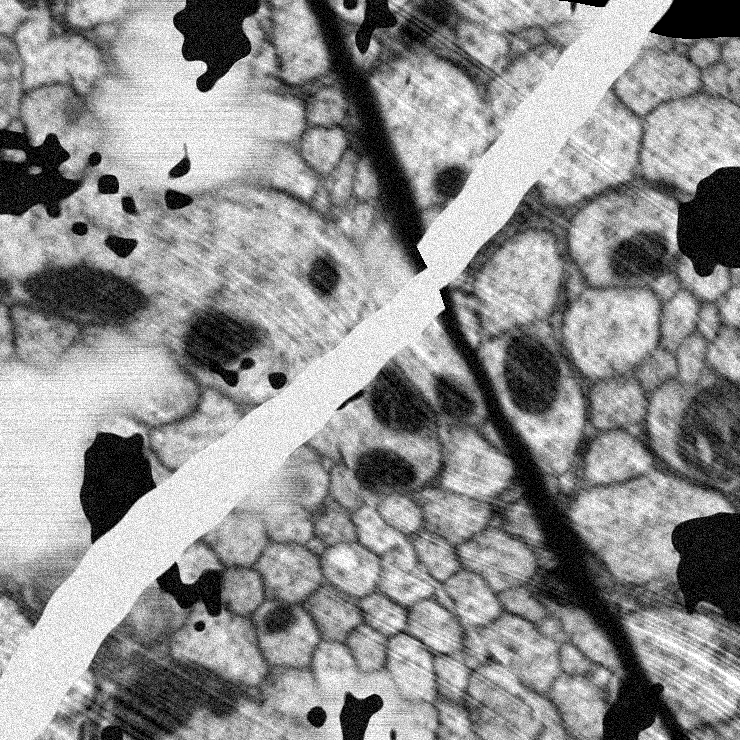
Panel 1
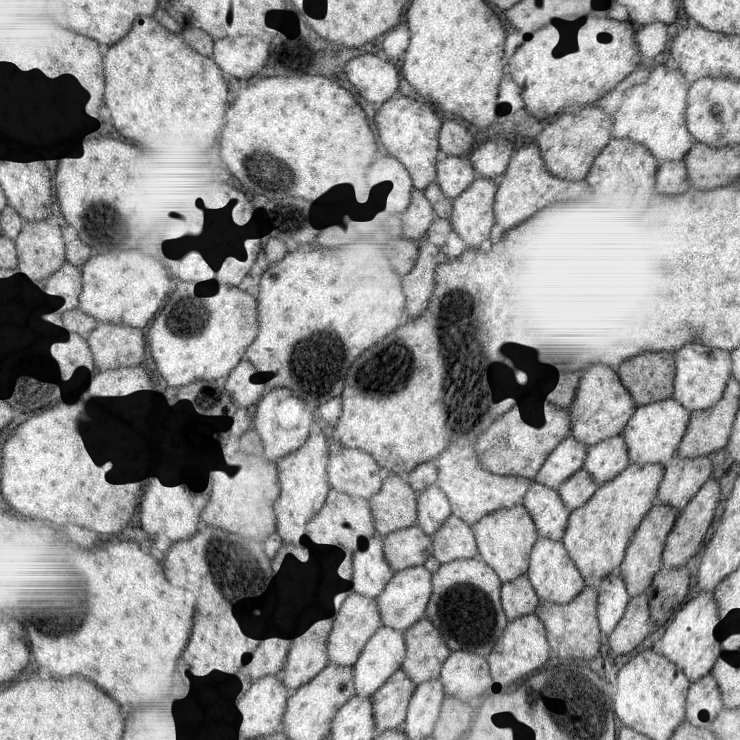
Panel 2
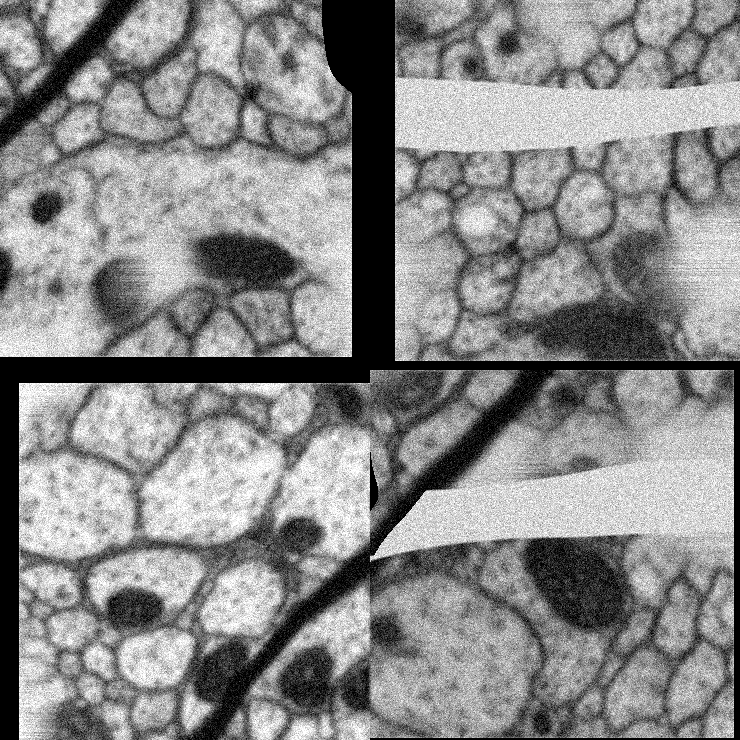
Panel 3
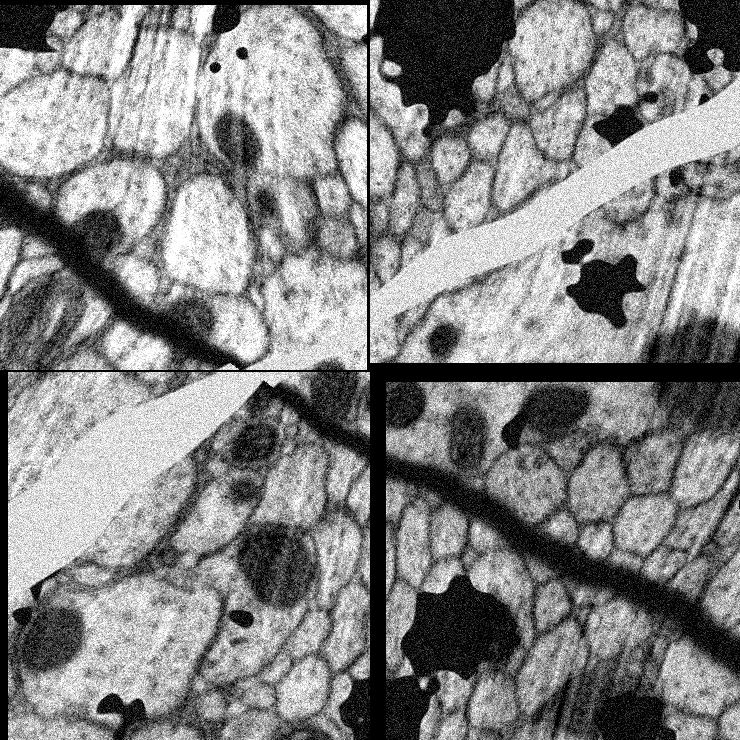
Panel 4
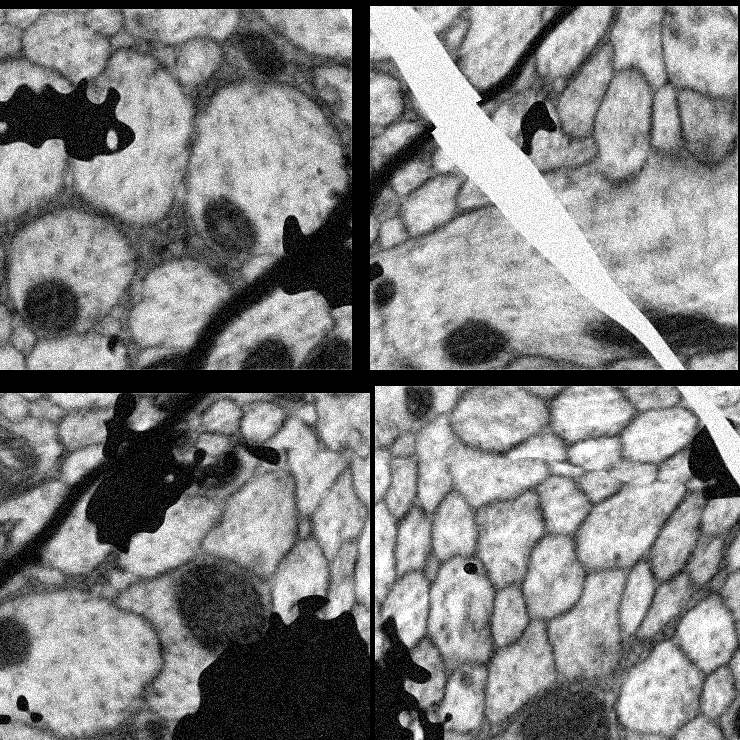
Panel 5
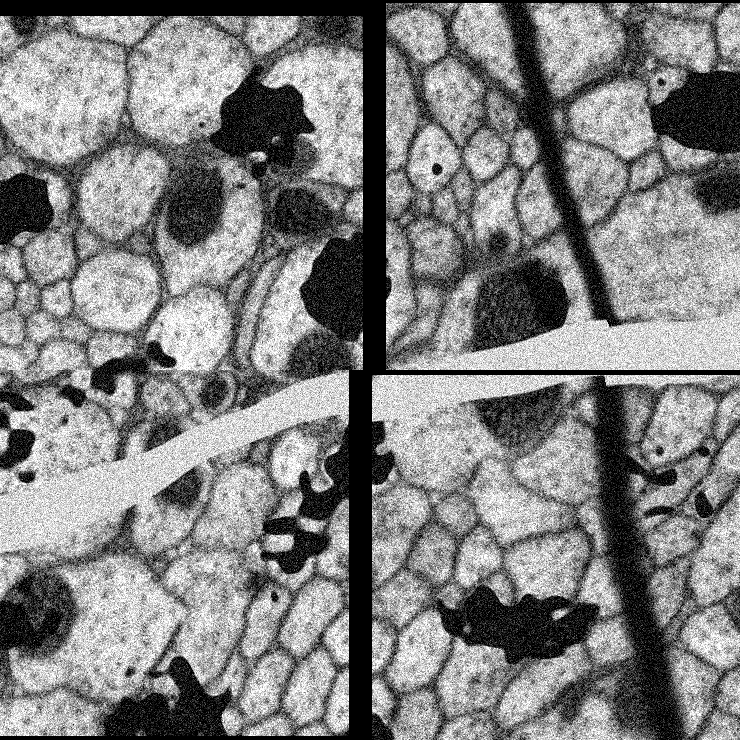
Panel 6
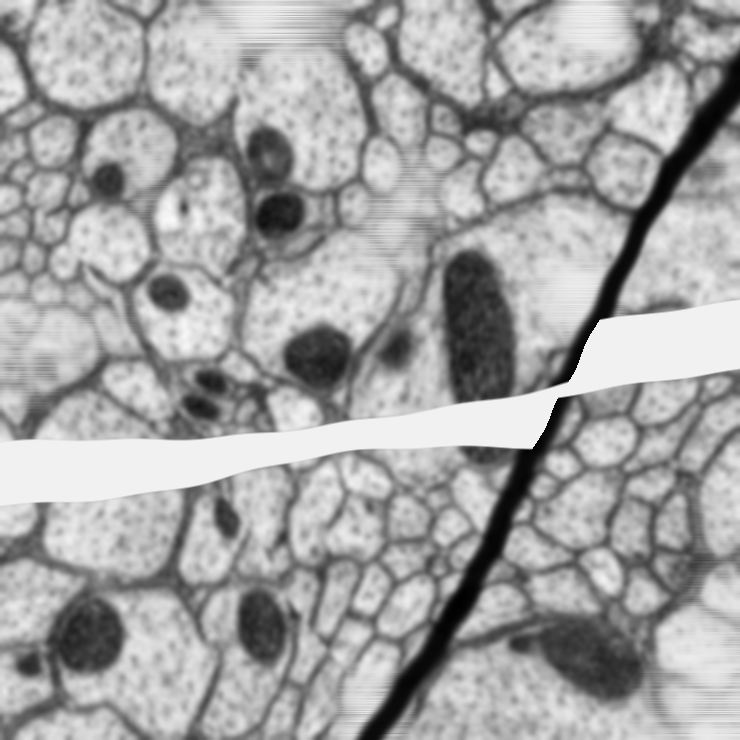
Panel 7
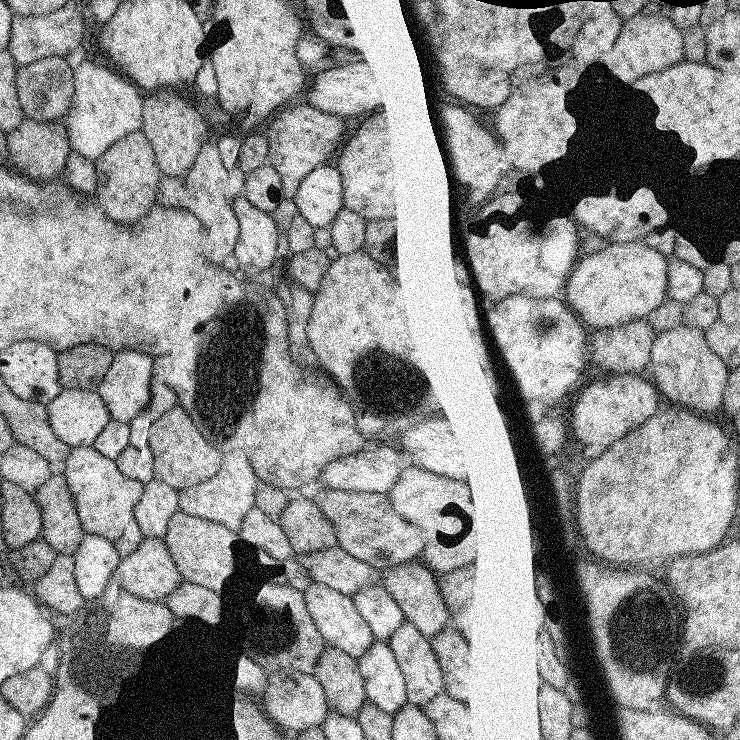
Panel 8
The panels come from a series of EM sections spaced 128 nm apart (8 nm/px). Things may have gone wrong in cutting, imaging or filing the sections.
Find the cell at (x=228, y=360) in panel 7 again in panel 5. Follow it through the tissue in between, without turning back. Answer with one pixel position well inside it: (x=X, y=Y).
(x=223, y=417)

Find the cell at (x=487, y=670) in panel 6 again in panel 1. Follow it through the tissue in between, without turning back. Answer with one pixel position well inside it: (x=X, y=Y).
(x=292, y=573)

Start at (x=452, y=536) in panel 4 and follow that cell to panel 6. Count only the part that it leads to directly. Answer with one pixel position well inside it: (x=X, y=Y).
(x=410, y=593)

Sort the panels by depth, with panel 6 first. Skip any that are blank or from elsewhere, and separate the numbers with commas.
6, 8, 7, 2, 4, 5, 3, 1

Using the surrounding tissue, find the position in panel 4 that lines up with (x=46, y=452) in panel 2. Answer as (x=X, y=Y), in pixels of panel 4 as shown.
(x=33, y=426)

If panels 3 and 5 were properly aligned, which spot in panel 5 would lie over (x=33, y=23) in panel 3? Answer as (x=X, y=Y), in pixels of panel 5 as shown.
(x=392, y=79)

